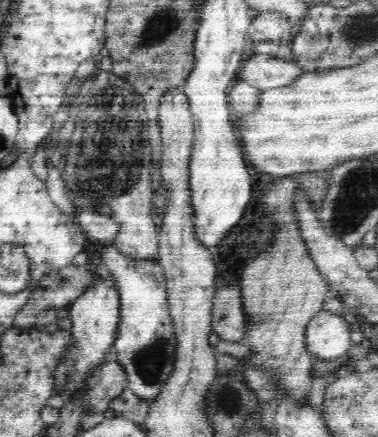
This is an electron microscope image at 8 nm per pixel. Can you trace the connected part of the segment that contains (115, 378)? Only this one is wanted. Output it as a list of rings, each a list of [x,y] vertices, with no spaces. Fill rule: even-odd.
[[[111,361],[100,365],[93,374],[93,381],[86,391],[89,394],[89,405],[86,415],[104,412],[109,408],[111,400],[119,396],[127,388],[127,373],[119,361]]]

